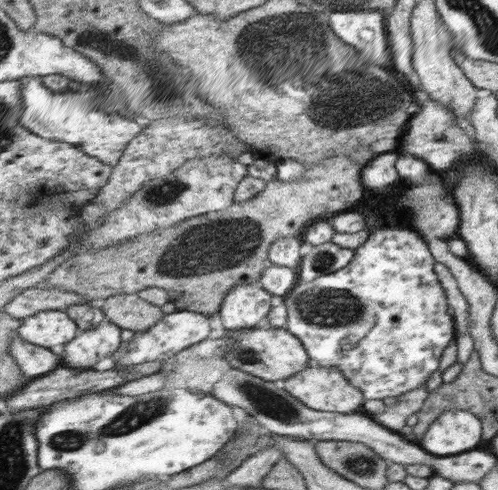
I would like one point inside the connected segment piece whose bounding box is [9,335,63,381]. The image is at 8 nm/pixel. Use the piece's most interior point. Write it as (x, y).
(34, 361)

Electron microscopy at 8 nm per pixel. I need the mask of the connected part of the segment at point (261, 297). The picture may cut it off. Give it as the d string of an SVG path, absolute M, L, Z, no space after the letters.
M240 285L230 291L218 312L225 331L269 328L273 296L261 285Z

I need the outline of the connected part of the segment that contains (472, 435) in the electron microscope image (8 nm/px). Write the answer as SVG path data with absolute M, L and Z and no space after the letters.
M445 410L429 424L420 440L420 447L435 456L465 452L479 444L481 424L467 410Z

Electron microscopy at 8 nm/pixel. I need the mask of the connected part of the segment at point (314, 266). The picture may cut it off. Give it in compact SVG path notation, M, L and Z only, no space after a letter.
M333 241L321 246L311 245L302 261L299 282L311 283L327 274L345 269L353 257L353 250L343 248Z

